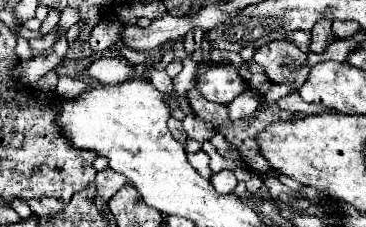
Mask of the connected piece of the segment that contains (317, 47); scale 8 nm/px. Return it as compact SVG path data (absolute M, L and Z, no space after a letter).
M318 22L318 26L314 26L314 28L310 30L310 34L312 34L310 50L322 52L322 50L330 44L330 36L332 36L330 24L332 24L332 22Z

